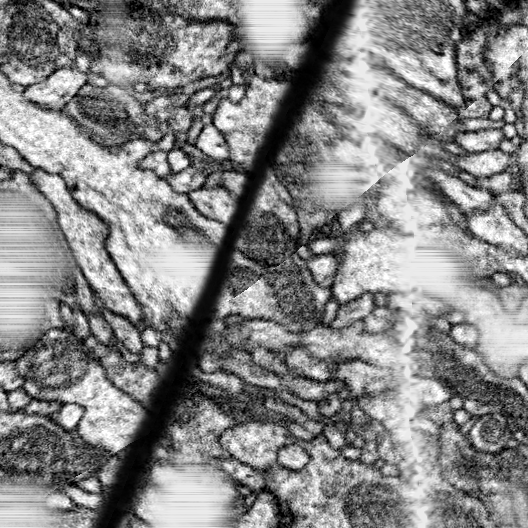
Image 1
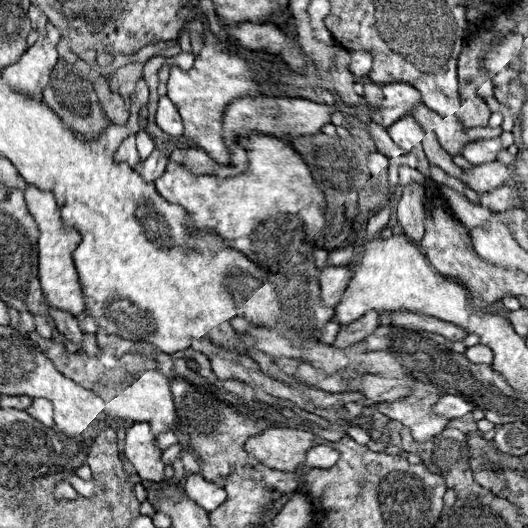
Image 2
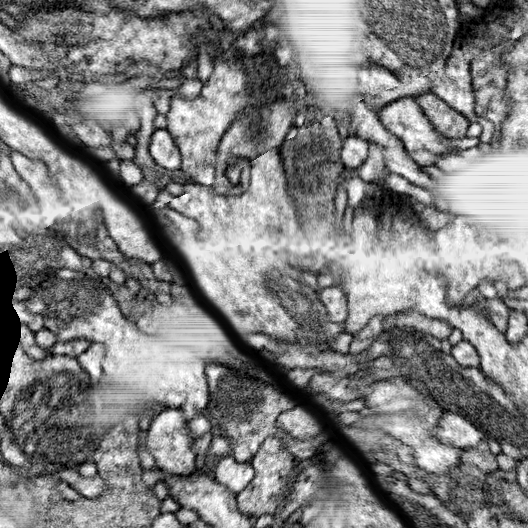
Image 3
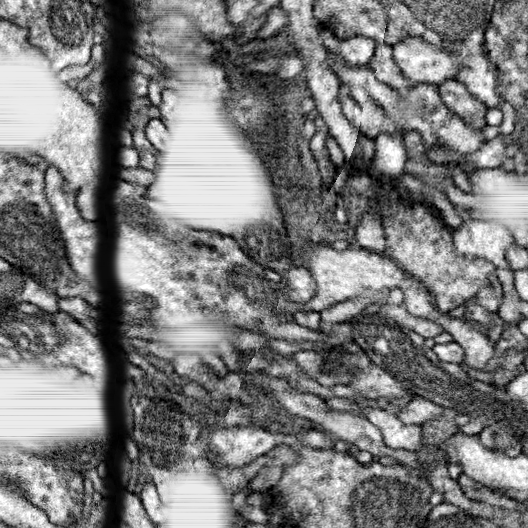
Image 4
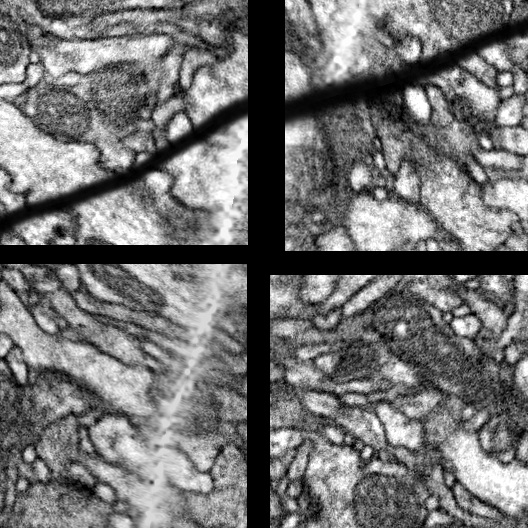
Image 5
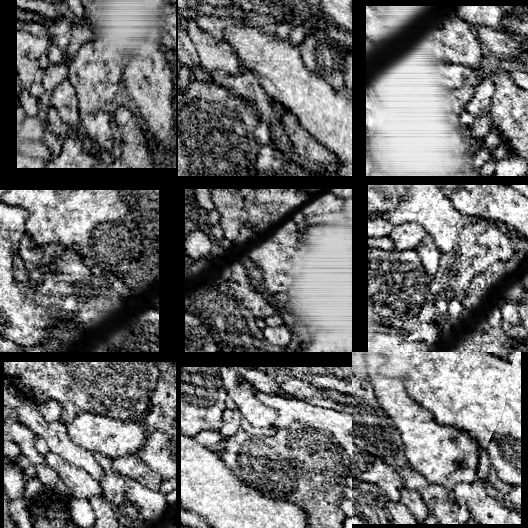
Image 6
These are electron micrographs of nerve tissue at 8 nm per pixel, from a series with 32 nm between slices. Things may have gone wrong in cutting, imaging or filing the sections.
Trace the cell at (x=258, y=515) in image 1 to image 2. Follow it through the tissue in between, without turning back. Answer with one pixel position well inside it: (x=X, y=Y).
(x=288, y=525)

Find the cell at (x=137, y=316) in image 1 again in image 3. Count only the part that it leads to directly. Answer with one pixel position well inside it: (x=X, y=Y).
(x=128, y=223)

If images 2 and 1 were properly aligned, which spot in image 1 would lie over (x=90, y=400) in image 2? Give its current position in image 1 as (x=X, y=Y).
(x=135, y=411)

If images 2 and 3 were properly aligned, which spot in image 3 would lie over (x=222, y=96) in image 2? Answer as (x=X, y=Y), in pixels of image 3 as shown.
(x=223, y=122)

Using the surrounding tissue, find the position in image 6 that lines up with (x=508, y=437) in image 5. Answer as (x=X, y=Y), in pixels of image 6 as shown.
(x=332, y=59)

